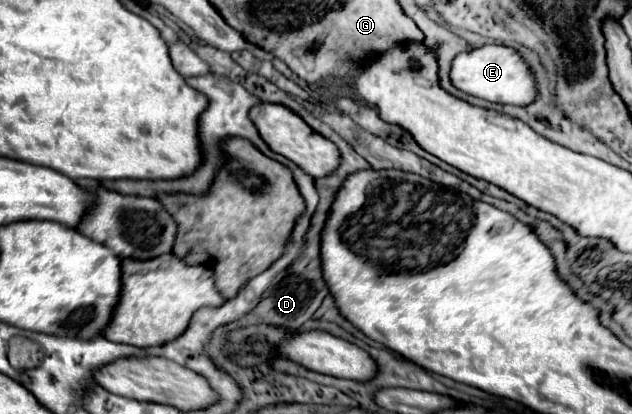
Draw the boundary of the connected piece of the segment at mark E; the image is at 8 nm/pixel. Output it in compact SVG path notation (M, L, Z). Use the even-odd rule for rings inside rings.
M488 44L468 52L462 52L452 62L450 72L452 84L472 96L484 98L488 102L512 104L512 106L528 106L536 100L536 78L532 74L530 64L522 58L522 54L510 46Z

